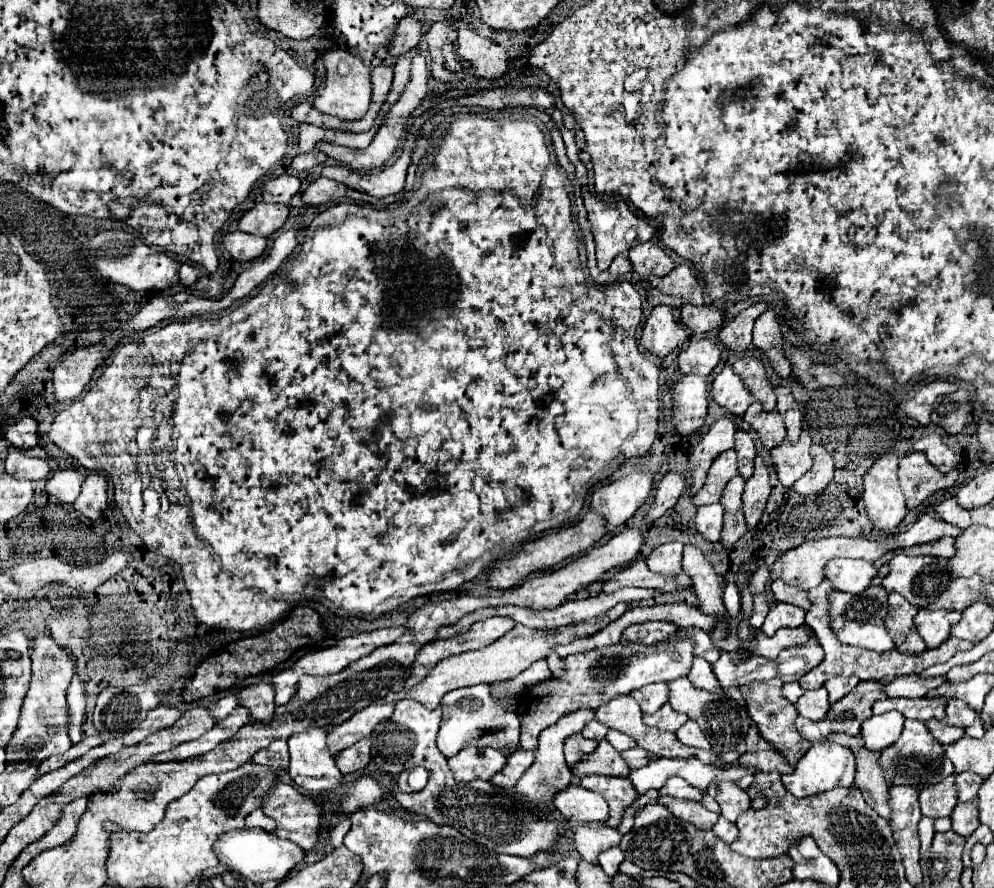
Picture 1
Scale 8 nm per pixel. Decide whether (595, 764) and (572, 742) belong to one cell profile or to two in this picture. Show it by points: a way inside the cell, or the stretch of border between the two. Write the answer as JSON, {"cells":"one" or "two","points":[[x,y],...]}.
{"cells":"two","points":[[571,769],[577,766],[579,762],[582,762],[586,757],[589,757],[591,754],[593,754],[593,752],[597,749],[598,741]]}

